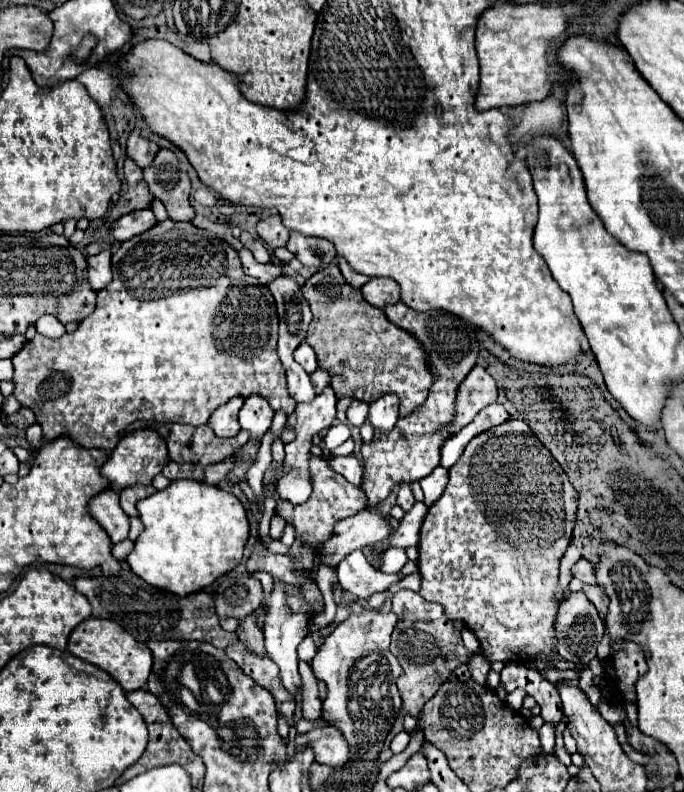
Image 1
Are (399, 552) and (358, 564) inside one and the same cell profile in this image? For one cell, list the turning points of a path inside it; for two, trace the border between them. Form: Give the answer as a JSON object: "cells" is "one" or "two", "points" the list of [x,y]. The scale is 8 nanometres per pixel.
{"cells":"two","points":[[381,570],[387,574],[402,570]]}

